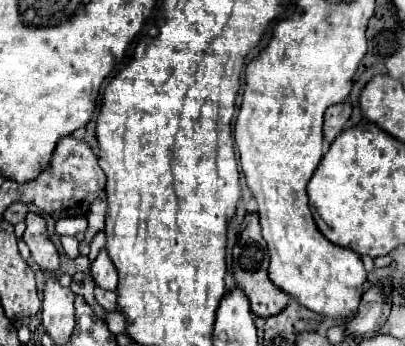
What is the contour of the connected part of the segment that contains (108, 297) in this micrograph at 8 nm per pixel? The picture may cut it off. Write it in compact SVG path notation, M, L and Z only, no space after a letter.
M96 288L96 300L108 312L118 312L118 294L116 292L110 292L110 290L104 290L104 288Z

